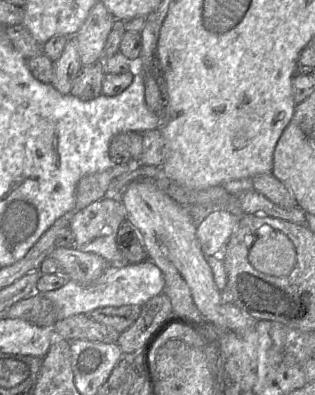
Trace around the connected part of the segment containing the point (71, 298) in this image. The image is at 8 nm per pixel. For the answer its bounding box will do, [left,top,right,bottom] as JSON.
[40,259,165,320]

